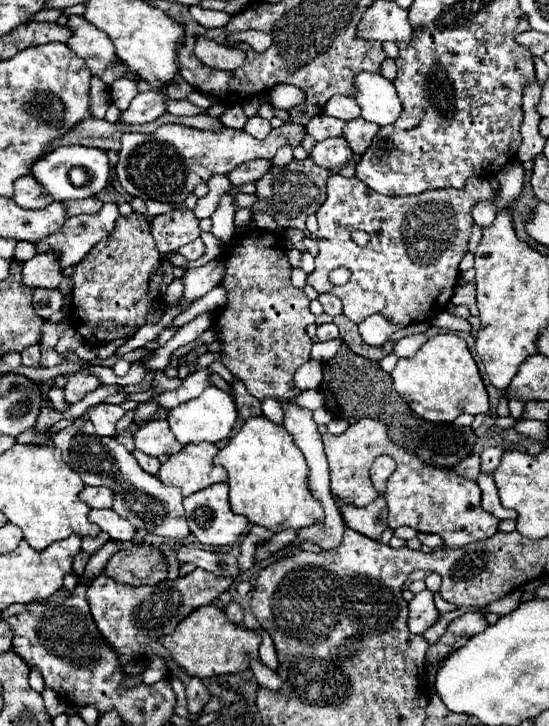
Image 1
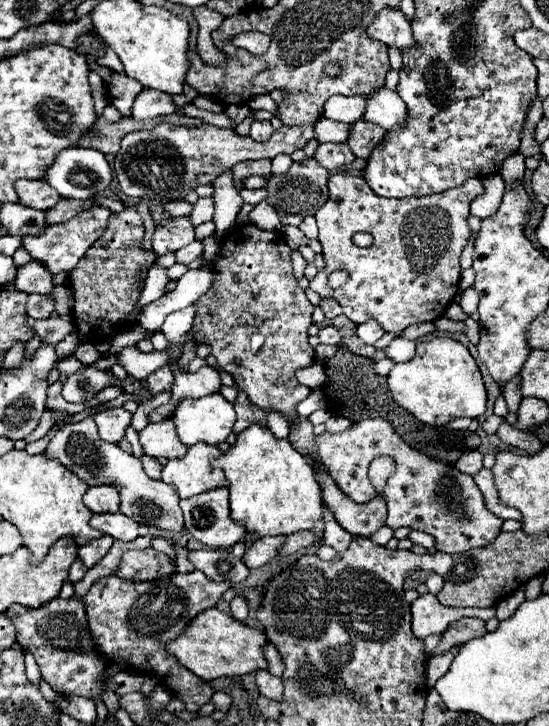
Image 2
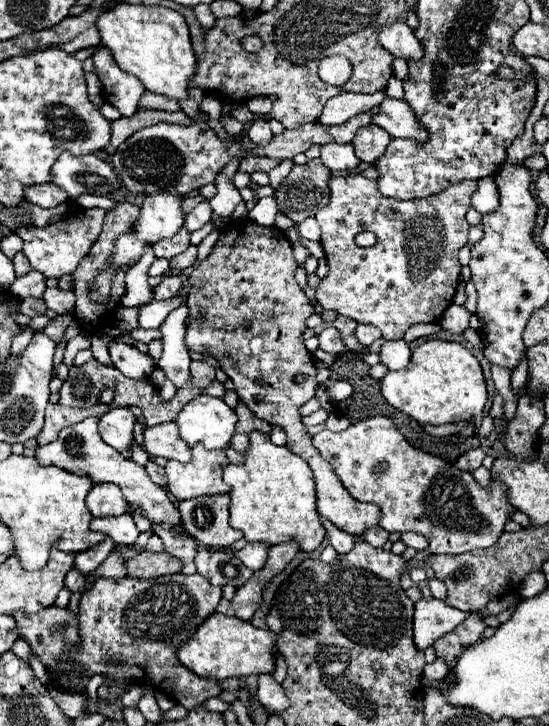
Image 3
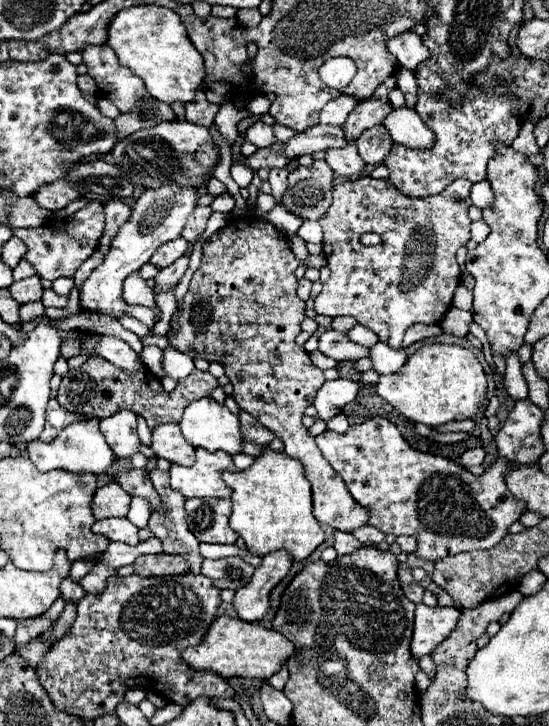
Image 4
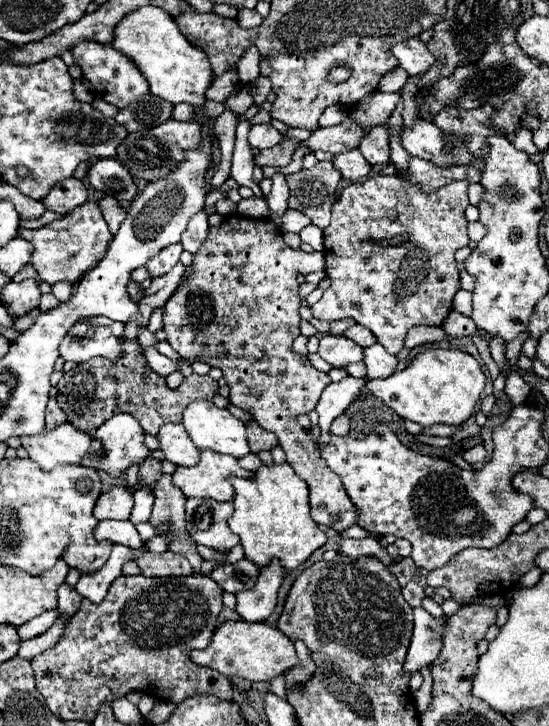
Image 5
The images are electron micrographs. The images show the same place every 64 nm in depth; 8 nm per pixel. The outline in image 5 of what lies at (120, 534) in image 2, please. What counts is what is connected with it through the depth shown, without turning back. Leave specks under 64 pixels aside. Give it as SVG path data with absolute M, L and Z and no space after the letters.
M102 520L96 526L94 532L96 540L110 540L114 544L124 544L130 548L140 548L144 542L140 540L140 534L136 526L130 520Z

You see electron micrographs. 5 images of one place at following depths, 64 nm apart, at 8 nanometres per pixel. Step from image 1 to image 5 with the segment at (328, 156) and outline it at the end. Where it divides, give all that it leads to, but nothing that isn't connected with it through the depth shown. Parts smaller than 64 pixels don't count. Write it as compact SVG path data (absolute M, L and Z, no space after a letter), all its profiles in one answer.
M352 148L348 152L342 152L342 154L334 154L332 158L332 164L334 168L348 180L356 182L356 180L362 180L370 174L370 164L364 160L364 156L360 154L358 148Z

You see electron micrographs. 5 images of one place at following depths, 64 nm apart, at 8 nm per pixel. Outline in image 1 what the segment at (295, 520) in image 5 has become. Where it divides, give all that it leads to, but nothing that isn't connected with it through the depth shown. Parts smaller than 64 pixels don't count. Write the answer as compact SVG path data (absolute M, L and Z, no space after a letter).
M264 414L250 416L242 430L228 440L228 444L216 454L216 464L224 466L228 472L228 484L230 484L230 506L236 514L244 514L250 522L266 526L270 530L276 528L304 528L312 526L318 520L324 520L324 510L318 500L312 498L308 484L306 484L306 460L300 452L300 448L294 444L292 434L284 430L284 424L276 424L268 420Z

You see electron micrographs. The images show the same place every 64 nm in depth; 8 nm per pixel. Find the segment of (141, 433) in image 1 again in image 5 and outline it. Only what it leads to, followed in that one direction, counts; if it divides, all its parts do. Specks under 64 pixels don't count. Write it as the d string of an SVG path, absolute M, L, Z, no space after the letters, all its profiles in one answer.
M164 424L156 438L166 460L174 462L176 466L196 466L200 450L188 438L182 424Z

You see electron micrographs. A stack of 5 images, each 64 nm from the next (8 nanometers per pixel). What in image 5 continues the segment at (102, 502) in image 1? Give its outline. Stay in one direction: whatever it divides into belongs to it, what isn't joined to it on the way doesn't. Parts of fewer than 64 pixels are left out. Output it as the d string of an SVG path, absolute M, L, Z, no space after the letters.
M112 486L108 492L102 492L96 500L94 516L96 520L128 520L134 498L132 492L124 486Z

